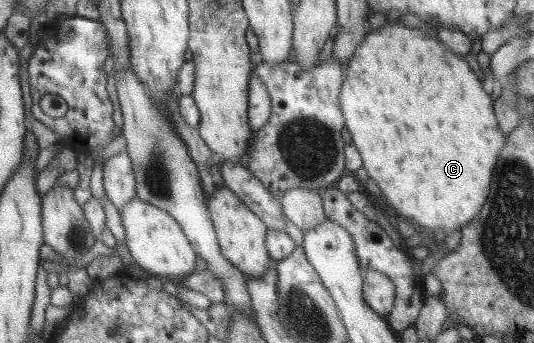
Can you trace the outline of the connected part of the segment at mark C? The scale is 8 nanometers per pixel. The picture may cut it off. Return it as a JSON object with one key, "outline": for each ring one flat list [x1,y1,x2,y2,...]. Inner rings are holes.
{"outline":[[395,22,394,24,386,23,378,30,368,29,344,66,345,75,340,85,339,106,345,127,349,131,351,144,360,154,361,167,366,170,368,177,376,183,381,195,385,197,398,215,403,215,402,219,407,220,417,229,432,232,444,231,446,235,451,231,458,231,470,223,478,215,482,204,489,195,493,165,500,155,502,146,506,143,507,135,505,136,497,126,498,122,493,112,493,101,483,91,481,82,470,70,467,62,462,60,462,56,446,49,436,37,430,39,429,36,425,36,416,28,409,29]]}

